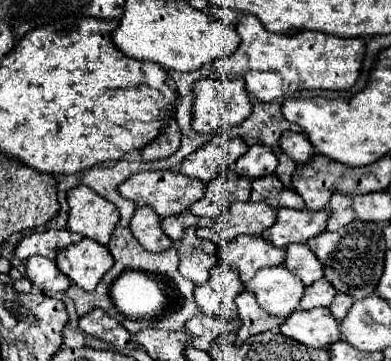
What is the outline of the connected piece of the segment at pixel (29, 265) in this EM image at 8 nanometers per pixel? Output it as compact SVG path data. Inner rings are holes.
M47 257L27 259L25 269L27 269L29 281L45 293L65 293L71 285L71 281L57 269L55 261L51 261Z

